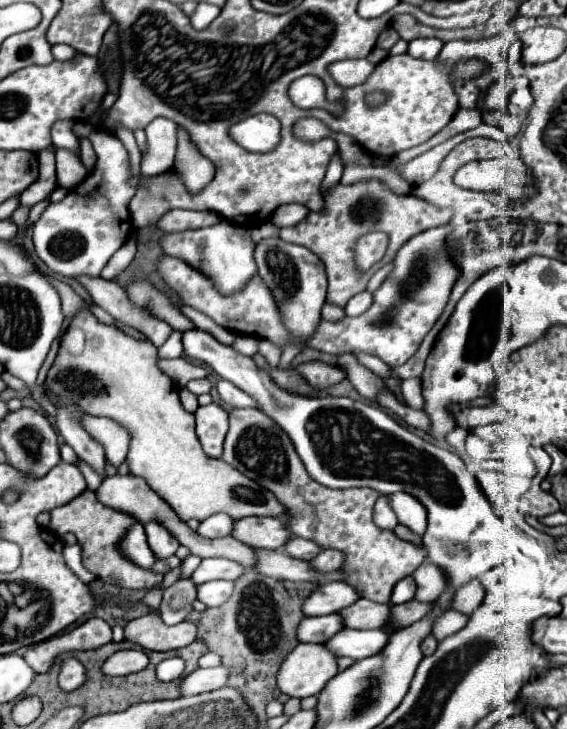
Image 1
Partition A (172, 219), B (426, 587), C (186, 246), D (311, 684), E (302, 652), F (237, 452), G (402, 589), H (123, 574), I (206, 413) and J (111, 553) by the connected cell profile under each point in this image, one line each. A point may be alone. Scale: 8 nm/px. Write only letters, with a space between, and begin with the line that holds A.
A
B
C
D E
F
G
H J
I

